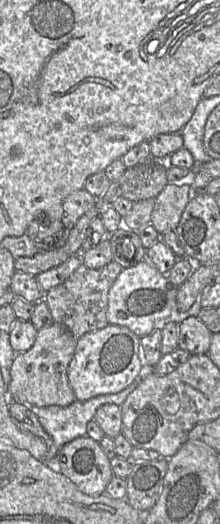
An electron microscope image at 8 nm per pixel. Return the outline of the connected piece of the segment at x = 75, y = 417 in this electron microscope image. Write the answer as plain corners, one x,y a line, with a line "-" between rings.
142,373
122,391
104,394
86,401
77,401
61,407
31,407
44,430
52,437
55,444
61,448
66,443
86,435
87,424
93,420
97,409
106,404
121,406
127,396
137,387
142,379

